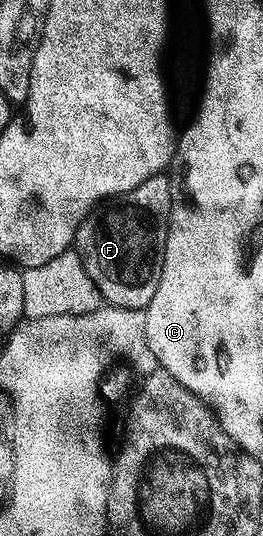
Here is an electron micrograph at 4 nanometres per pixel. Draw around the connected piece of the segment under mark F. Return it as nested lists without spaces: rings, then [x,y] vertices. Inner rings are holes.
[[[160,175],[145,179],[145,183],[133,187],[133,191],[100,201],[79,224],[74,248],[106,304],[146,310],[161,279],[169,222],[171,178]]]

